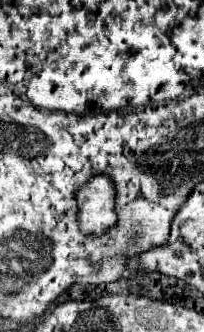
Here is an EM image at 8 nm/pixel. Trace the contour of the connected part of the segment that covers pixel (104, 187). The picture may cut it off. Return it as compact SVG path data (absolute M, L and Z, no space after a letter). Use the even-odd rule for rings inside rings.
M94 176L78 190L78 210L84 234L102 234L116 222L114 186L106 176Z

